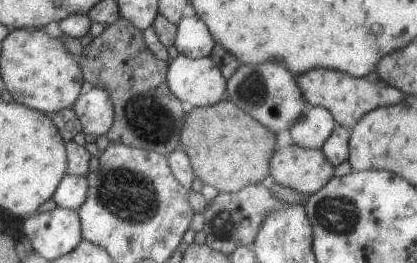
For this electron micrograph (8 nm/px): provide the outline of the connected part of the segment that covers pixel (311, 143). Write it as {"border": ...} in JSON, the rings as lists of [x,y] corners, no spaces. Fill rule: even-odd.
{"border":[[[307,102],[303,115],[289,130],[295,144],[305,149],[320,150],[337,125],[328,109]]]}

